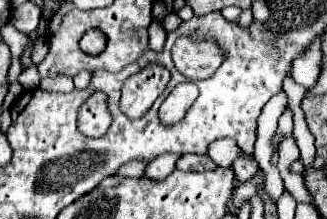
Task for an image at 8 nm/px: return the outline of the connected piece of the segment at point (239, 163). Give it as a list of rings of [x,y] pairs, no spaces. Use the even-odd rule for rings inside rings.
[[[243,155],[234,161],[232,170],[237,173],[237,179],[239,179],[239,181],[247,181],[249,177],[253,177],[255,164],[258,168],[258,163],[253,156]]]

